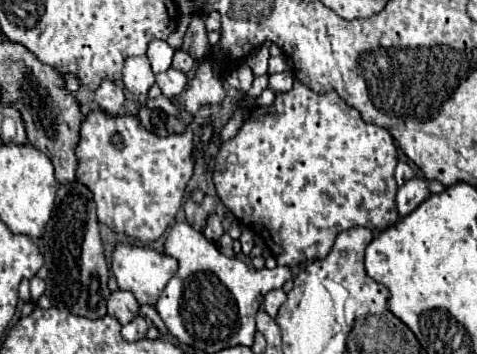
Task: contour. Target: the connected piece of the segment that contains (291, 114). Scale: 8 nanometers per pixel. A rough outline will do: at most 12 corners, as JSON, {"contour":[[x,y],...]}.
{"contour":[[299,81],[215,161],[279,265],[399,221],[397,147]]}

